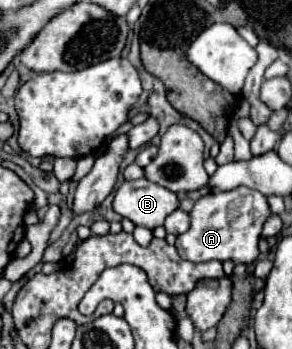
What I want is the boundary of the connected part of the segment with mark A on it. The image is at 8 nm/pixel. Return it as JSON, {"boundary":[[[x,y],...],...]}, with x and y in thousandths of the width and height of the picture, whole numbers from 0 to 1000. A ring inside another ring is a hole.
{"boundary":[[[805,539],[784,550],[716,550],[668,573],[647,607],[654,642],[634,670],[606,676],[606,722],[647,751],[716,751],[716,745],[791,745],[798,756],[860,756],[887,734],[887,676],[901,636],[921,625],[928,602],[914,567],[880,544]]]}

